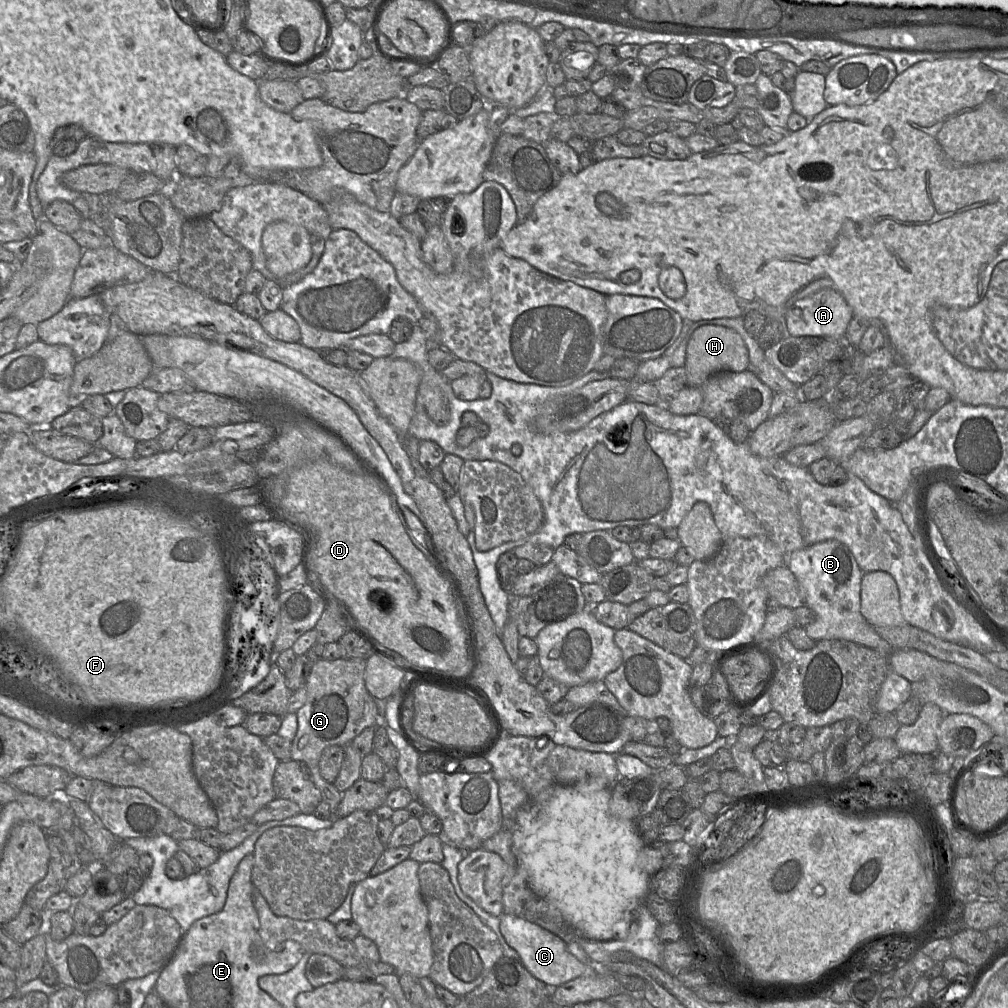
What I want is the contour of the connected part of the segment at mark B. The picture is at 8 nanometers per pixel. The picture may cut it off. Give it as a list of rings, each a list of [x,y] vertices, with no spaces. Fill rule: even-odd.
[[[830,539],[795,550],[784,557],[787,566],[796,577],[804,598],[804,604],[816,615],[813,623],[804,627],[807,635],[815,642],[840,639],[852,641],[874,649],[887,656],[893,649],[882,639],[860,611],[860,588],[862,571],[852,552],[842,542]]]

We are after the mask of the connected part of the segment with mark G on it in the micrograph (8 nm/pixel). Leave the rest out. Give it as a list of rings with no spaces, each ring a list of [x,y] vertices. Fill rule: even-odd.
[[[361,658],[321,659],[313,664],[306,682],[307,699],[296,712],[298,728],[291,746],[291,760],[303,762],[309,769],[315,786],[332,812],[336,814],[343,793],[320,774],[319,759],[322,751],[332,745],[345,746],[365,728],[386,725],[380,717],[374,698],[365,685],[367,660]]]

